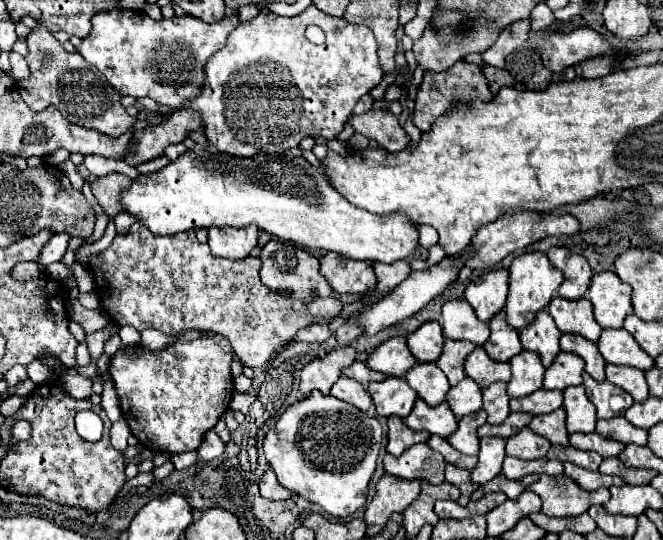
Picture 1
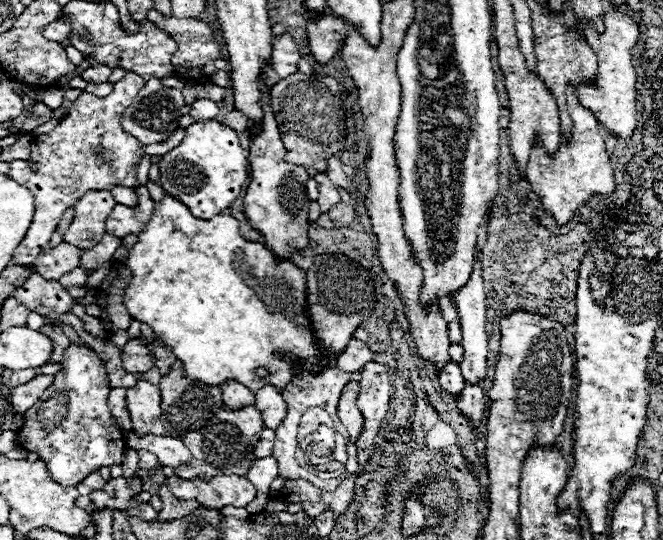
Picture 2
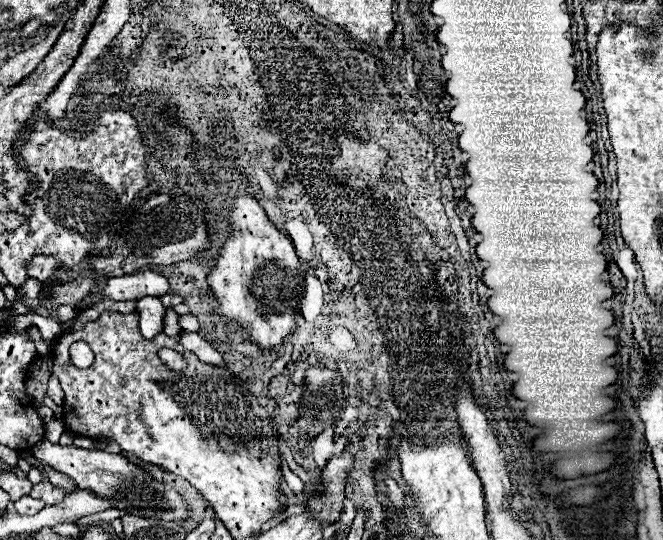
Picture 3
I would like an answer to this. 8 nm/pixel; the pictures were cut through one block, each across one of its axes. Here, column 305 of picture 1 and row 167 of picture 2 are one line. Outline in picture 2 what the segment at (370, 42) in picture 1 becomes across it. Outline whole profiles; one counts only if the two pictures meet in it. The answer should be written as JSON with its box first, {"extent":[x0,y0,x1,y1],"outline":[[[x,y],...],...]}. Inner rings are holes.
{"extent":[8,72,146,264],"outline":[[[128,72],[114,84],[112,94],[108,94],[106,98],[82,92],[70,106],[68,116],[62,124],[58,124],[52,132],[34,138],[28,160],[10,162],[8,176],[26,186],[36,198],[36,212],[30,224],[30,232],[26,232],[22,244],[18,244],[12,262],[34,264],[36,256],[50,242],[50,236],[56,230],[56,224],[60,222],[64,210],[74,206],[86,192],[112,190],[114,186],[136,186],[136,172],[144,156],[144,146],[134,136],[122,130],[120,118],[144,84],[146,82],[140,76]],[[30,162],[36,164],[36,170],[30,168]]]}

